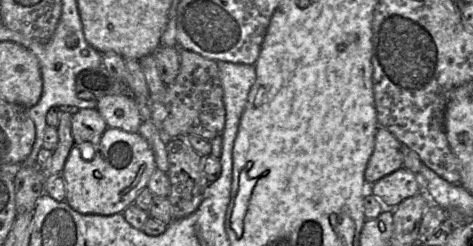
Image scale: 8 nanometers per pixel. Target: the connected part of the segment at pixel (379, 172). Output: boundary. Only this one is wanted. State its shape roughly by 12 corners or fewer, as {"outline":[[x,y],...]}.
{"outline":[[380,126],[365,179],[375,183],[403,167],[402,143]]}

